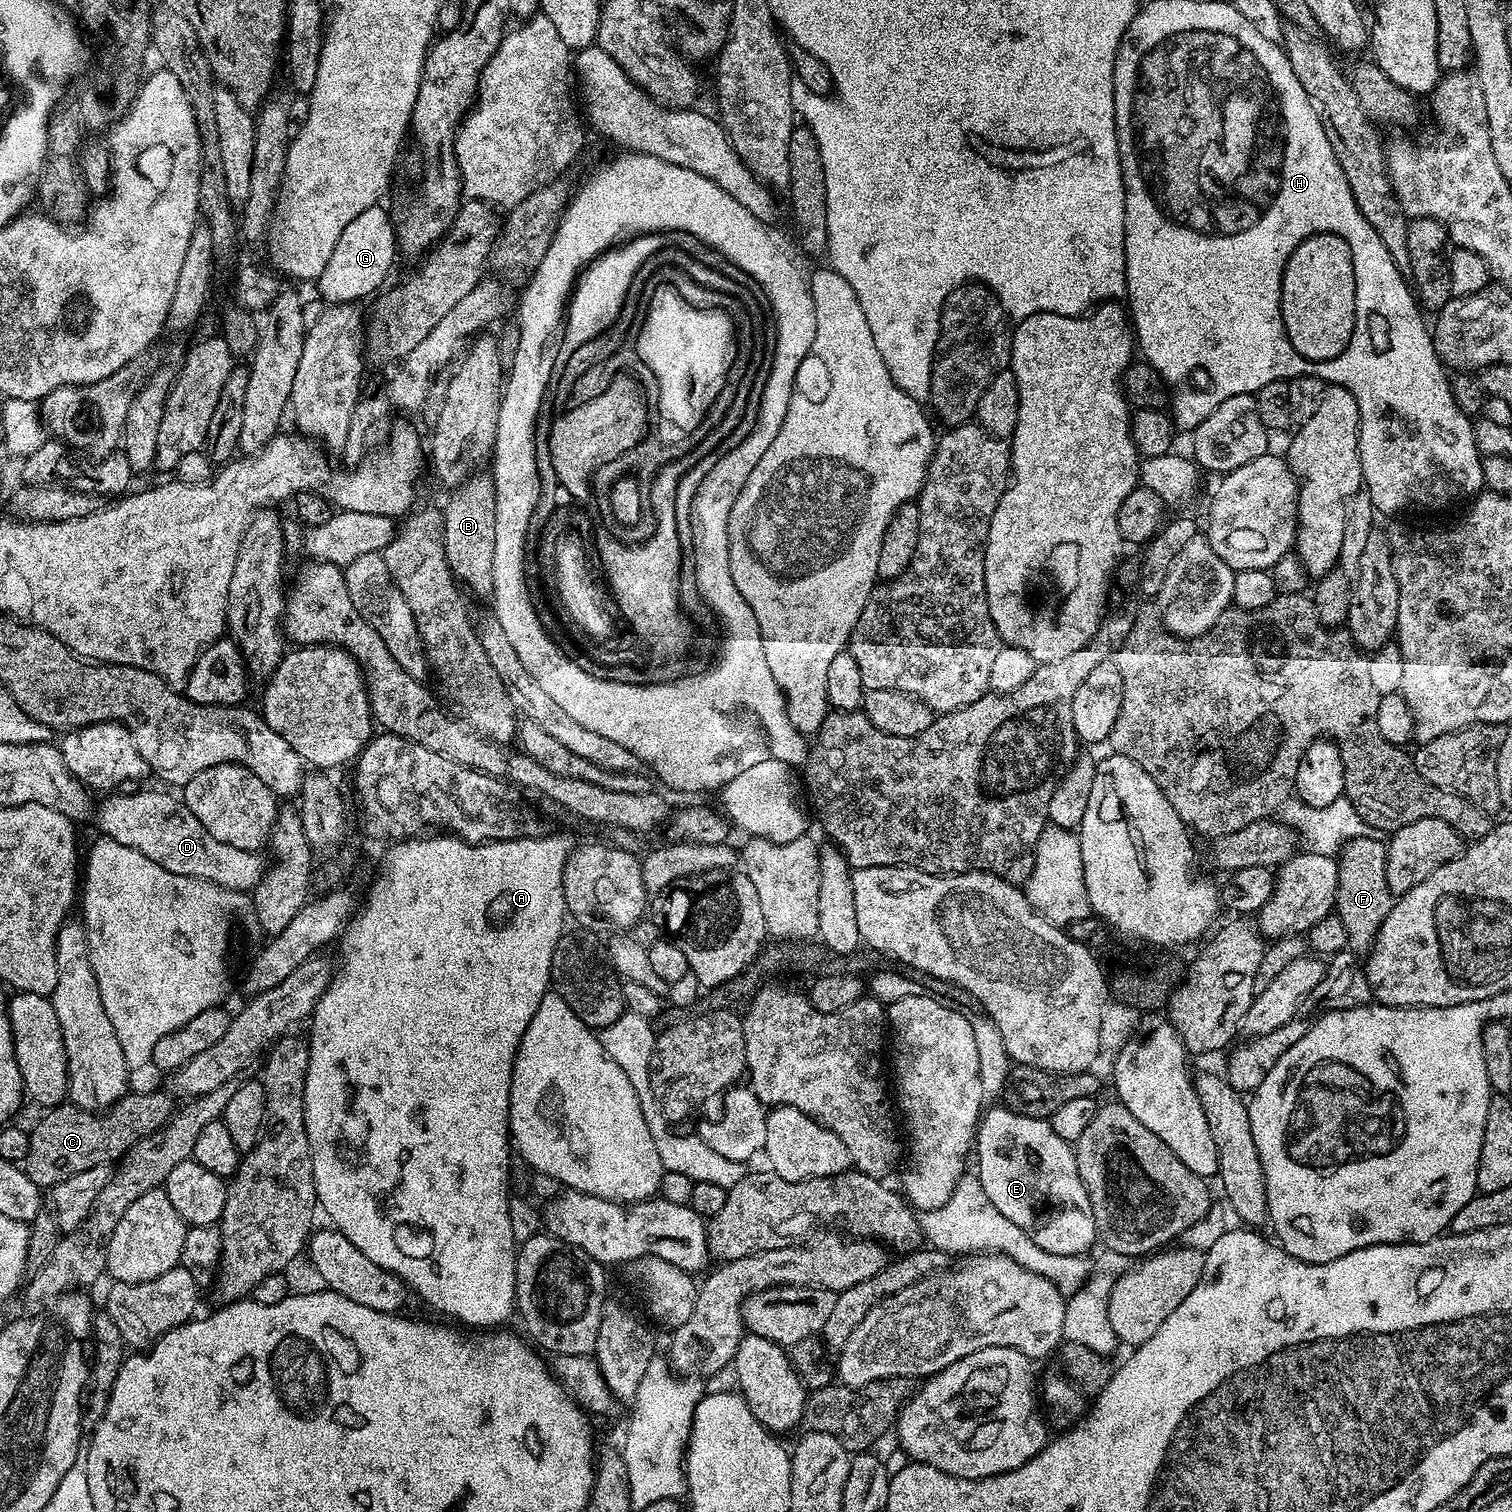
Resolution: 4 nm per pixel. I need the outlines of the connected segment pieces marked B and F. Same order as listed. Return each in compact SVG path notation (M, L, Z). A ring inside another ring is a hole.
M473 474L451 493L448 505L443 505L444 527L442 539L444 542L444 557L452 568L452 574L465 589L468 588L476 596L491 597L492 567L494 566L494 518L496 517L496 487L491 475Z
M1371 835L1350 840L1338 853L1338 890L1335 915L1346 926L1348 948L1353 953L1364 954L1376 940L1376 931L1390 914L1394 903L1391 890L1386 886L1386 854L1388 845L1383 839L1374 840Z

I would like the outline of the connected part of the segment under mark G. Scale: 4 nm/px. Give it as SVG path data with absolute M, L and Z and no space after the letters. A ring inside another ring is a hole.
M381 205L364 210L342 232L330 260L316 281L317 295L328 304L355 303L378 289L398 254L395 223Z

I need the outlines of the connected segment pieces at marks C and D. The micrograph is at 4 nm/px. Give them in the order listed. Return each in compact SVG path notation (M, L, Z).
M167 1091L134 1092L126 1094L99 1114L88 1112L71 1102L58 1104L36 1125L31 1125L28 1133L30 1150L22 1161L30 1182L42 1190L51 1190L58 1182L66 1182L66 1178L82 1174L82 1170L94 1170L94 1166L103 1164L115 1165L138 1141L160 1131L174 1111L173 1097Z
M141 790L131 795L108 794L101 800L104 801L96 808L96 824L107 839L130 846L138 850L138 854L146 854L150 862L158 862L158 866L170 870L170 874L208 880L238 893L245 891L244 860L252 860L254 853L218 842L218 838L194 818L179 795Z

